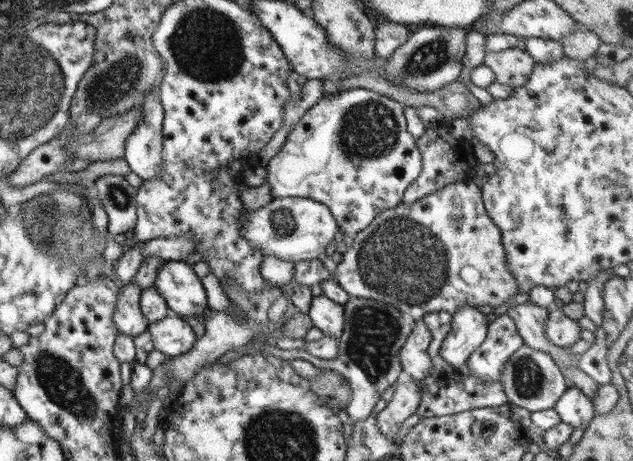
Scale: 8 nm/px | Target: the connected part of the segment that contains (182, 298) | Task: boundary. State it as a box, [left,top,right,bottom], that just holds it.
[153,261,207,317]

